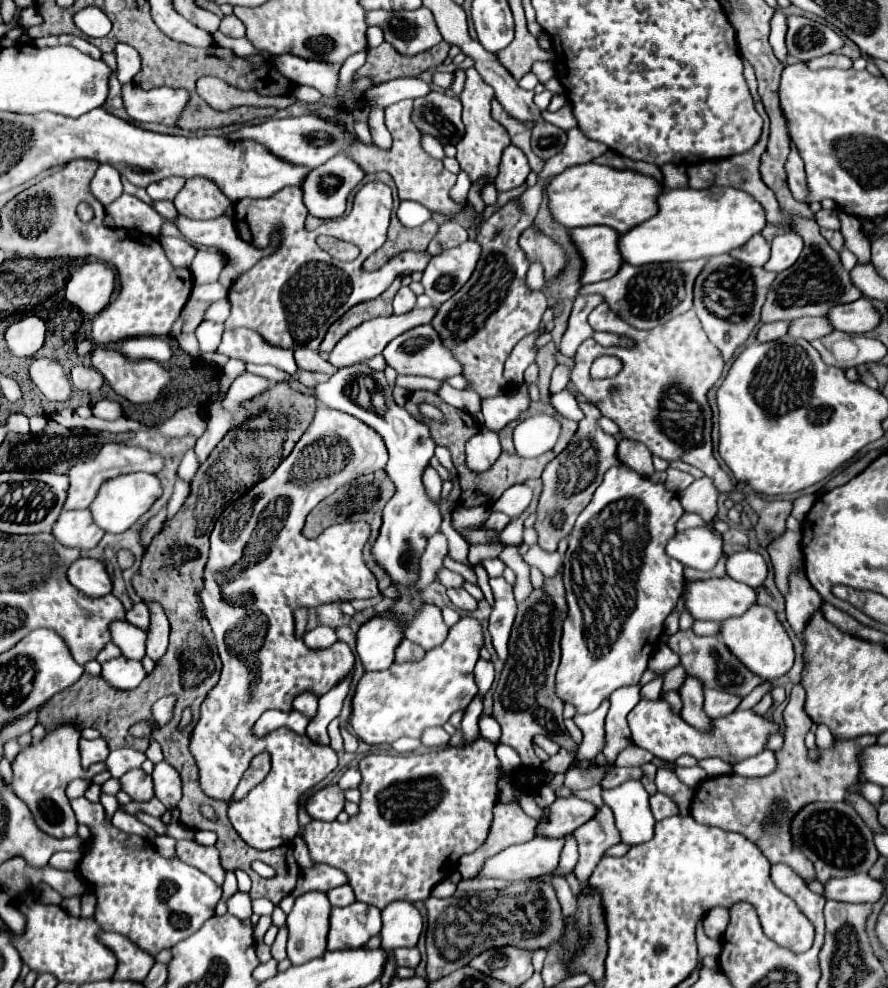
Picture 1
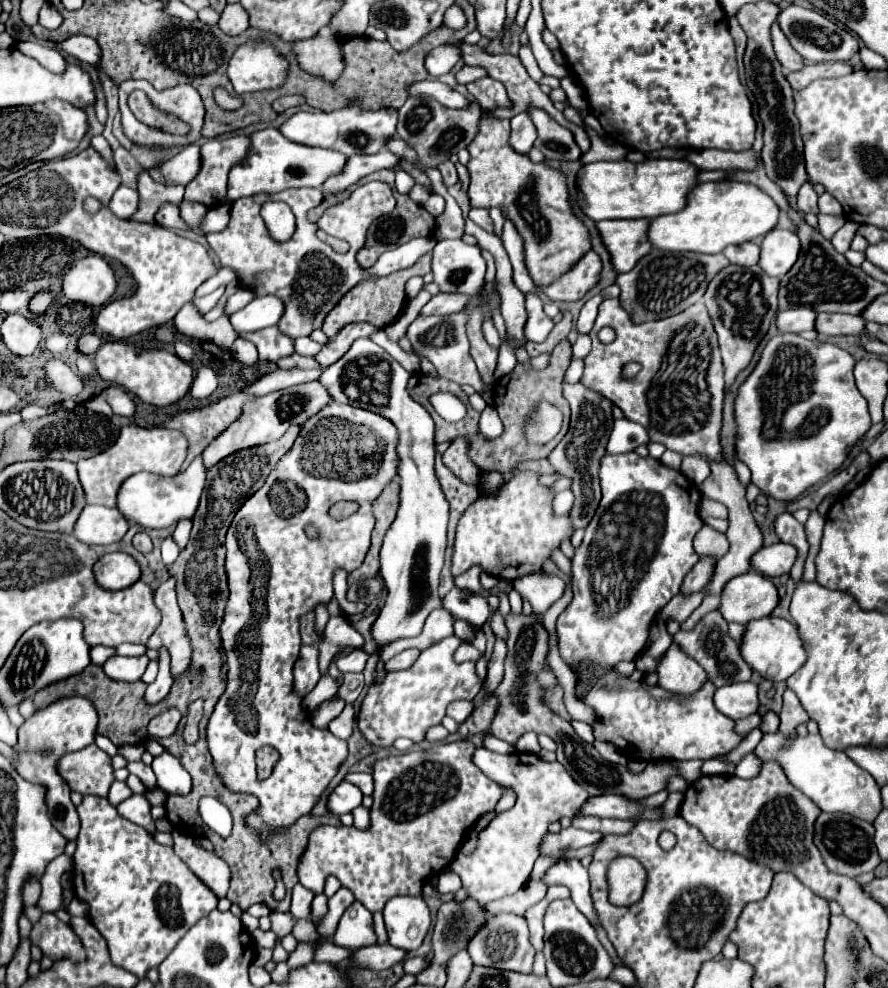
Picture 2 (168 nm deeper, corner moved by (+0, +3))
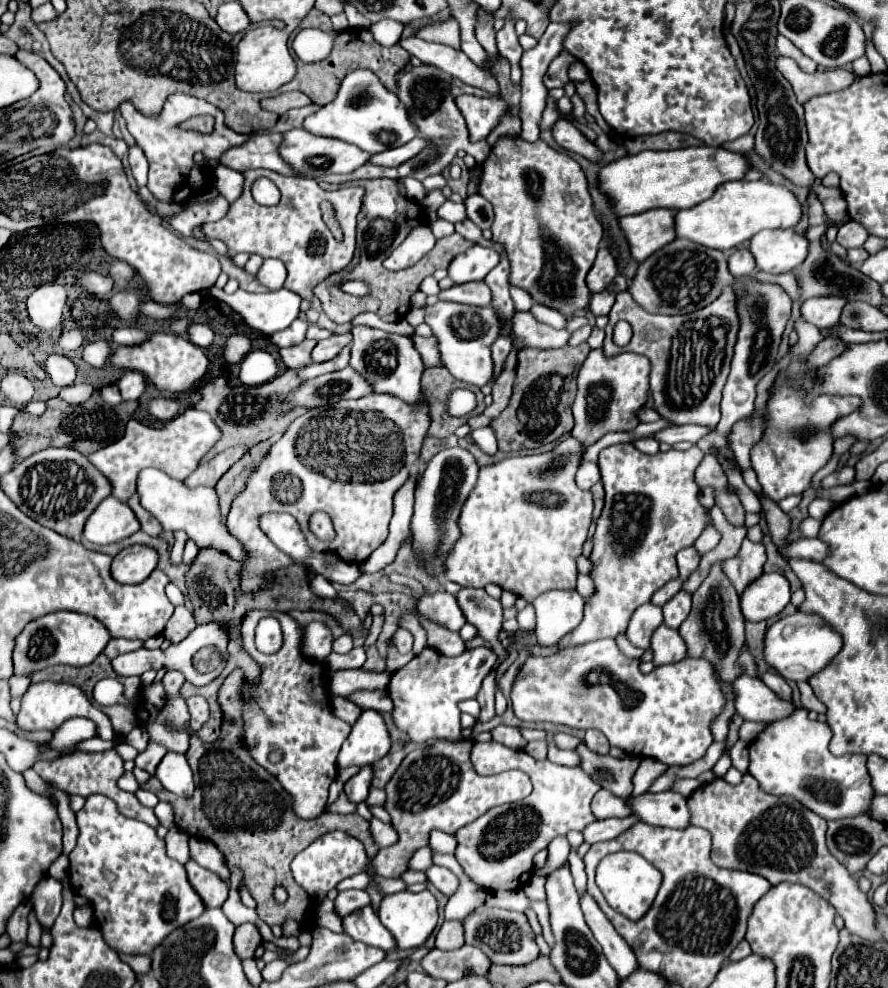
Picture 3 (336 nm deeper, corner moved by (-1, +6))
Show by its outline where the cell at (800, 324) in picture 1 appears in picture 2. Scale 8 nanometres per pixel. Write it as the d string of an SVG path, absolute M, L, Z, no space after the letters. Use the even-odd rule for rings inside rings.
M832 313L832 315L818 315L816 319L816 331L824 335L858 335L864 331L864 319L860 315L844 315L844 313Z

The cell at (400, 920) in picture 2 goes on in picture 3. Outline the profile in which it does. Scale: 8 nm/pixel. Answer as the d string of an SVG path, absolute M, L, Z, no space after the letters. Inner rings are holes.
M429 890L395 892L395 894L389 894L389 896L383 896L381 908L379 908L379 918L381 918L381 924L393 934L399 950L419 948L419 946L425 944L425 940L429 938L429 934L437 926L437 918L439 918L437 916L437 900Z

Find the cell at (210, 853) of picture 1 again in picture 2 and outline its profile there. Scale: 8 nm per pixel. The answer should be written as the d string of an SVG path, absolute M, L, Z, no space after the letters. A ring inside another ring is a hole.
M174 831L174 853L190 867L190 871L206 883L206 887L218 897L226 897L228 883L230 883L230 869L228 865L214 853L208 853L192 843L190 837Z

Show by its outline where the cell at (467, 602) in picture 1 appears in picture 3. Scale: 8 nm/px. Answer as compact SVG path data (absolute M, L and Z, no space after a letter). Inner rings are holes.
M461 588L455 594L455 598L457 598L457 604L461 606L467 622L477 626L481 638L491 642L491 649L498 658L506 660L509 655L497 640L497 634L499 634L501 622L503 622L501 602L491 598L483 588Z

